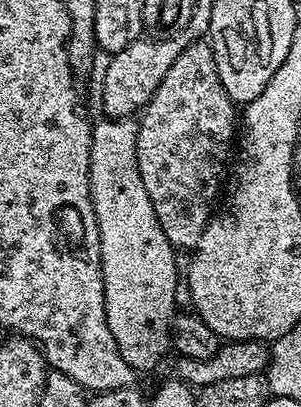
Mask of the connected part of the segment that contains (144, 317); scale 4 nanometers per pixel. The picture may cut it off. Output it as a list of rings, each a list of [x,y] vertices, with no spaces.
[[[100,116],[100,119],[95,119],[92,122],[92,139],[90,140],[90,154],[88,156],[88,197],[92,199],[92,211],[96,217],[96,227],[100,233],[100,271],[104,277],[104,307],[106,308],[106,320],[108,321],[108,327],[110,332],[114,332],[114,340],[118,344],[118,352],[122,354],[122,360],[126,360],[126,364],[130,364],[133,370],[137,372],[143,372],[148,370],[151,366],[156,366],[160,362],[160,357],[163,356],[167,350],[170,350],[170,323],[174,318],[174,311],[176,306],[176,257],[178,257],[177,251],[170,244],[170,240],[166,240],[166,232],[162,232],[162,224],[158,224],[158,216],[154,216],[154,204],[150,204],[150,196],[146,196],[146,188],[142,188],[142,176],[138,172],[138,156],[136,155],[136,137],[138,136],[138,122],[135,117],[130,118],[109,118],[107,116]]]

